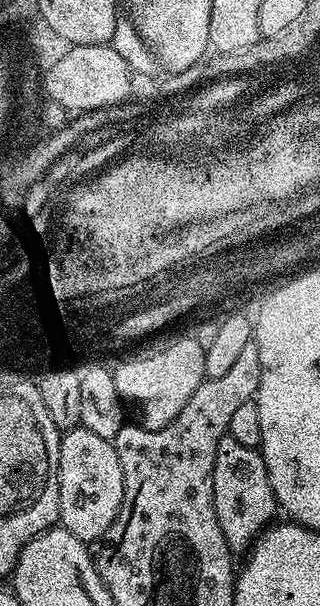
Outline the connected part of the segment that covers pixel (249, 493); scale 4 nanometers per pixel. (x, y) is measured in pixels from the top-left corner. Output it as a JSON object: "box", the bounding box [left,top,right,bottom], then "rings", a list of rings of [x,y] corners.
{"box":[212,435,278,554],"rings":[[[225,435],[218,442],[218,450],[214,454],[214,474],[212,475],[214,490],[214,510],[218,514],[218,526],[222,526],[222,534],[233,553],[244,554],[251,549],[254,541],[266,528],[277,519],[278,505],[276,495],[270,486],[270,478],[266,470],[266,462],[259,451],[250,446],[242,446],[234,437]]]}

